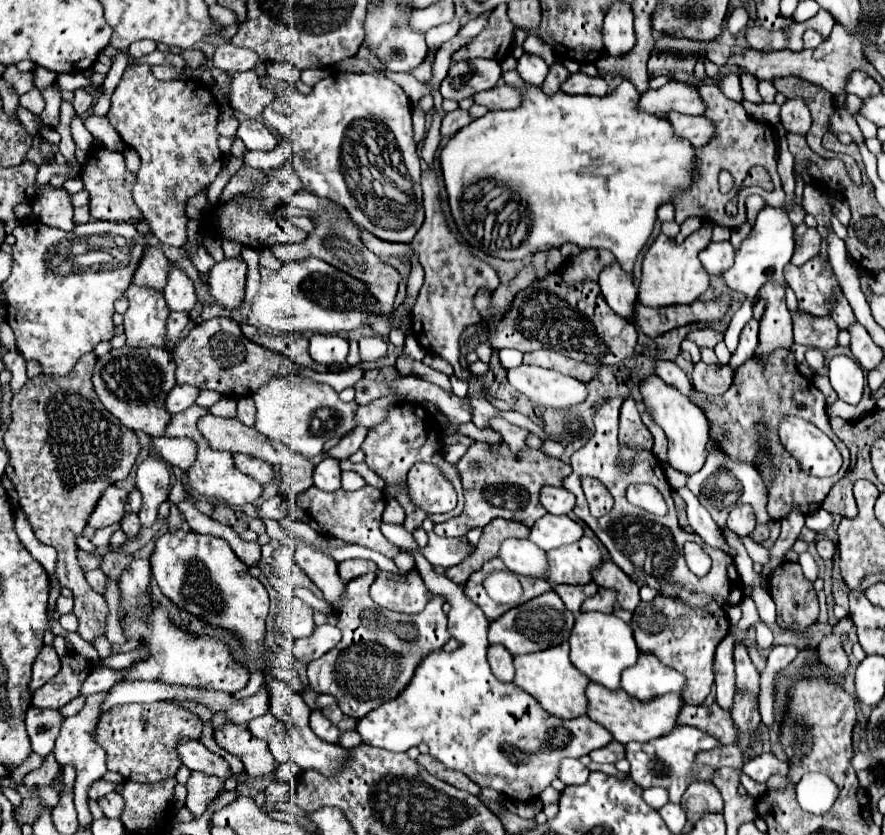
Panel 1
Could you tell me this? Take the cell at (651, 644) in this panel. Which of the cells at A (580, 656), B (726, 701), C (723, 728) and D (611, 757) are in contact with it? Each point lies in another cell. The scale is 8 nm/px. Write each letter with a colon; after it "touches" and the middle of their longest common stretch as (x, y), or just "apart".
A: touches (634, 638)
B: touches (714, 656)
C: touches (693, 703)
D: apart

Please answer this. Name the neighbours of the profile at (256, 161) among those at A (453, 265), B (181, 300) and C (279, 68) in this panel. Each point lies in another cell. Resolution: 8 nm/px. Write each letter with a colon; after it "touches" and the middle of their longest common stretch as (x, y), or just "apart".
A: touches (423, 206)
B: apart
C: touches (280, 79)

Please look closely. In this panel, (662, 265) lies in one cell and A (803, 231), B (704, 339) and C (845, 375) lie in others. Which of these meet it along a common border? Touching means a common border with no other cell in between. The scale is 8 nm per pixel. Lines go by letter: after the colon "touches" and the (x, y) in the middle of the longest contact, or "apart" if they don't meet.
A: apart
B: apart
C: apart

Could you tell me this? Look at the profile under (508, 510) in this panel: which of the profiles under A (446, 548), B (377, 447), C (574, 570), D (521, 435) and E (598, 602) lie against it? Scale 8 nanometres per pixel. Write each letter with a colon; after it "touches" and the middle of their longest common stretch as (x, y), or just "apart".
A: touches (444, 536)
B: touches (463, 496)
C: apart
D: touches (511, 451)
E: apart

